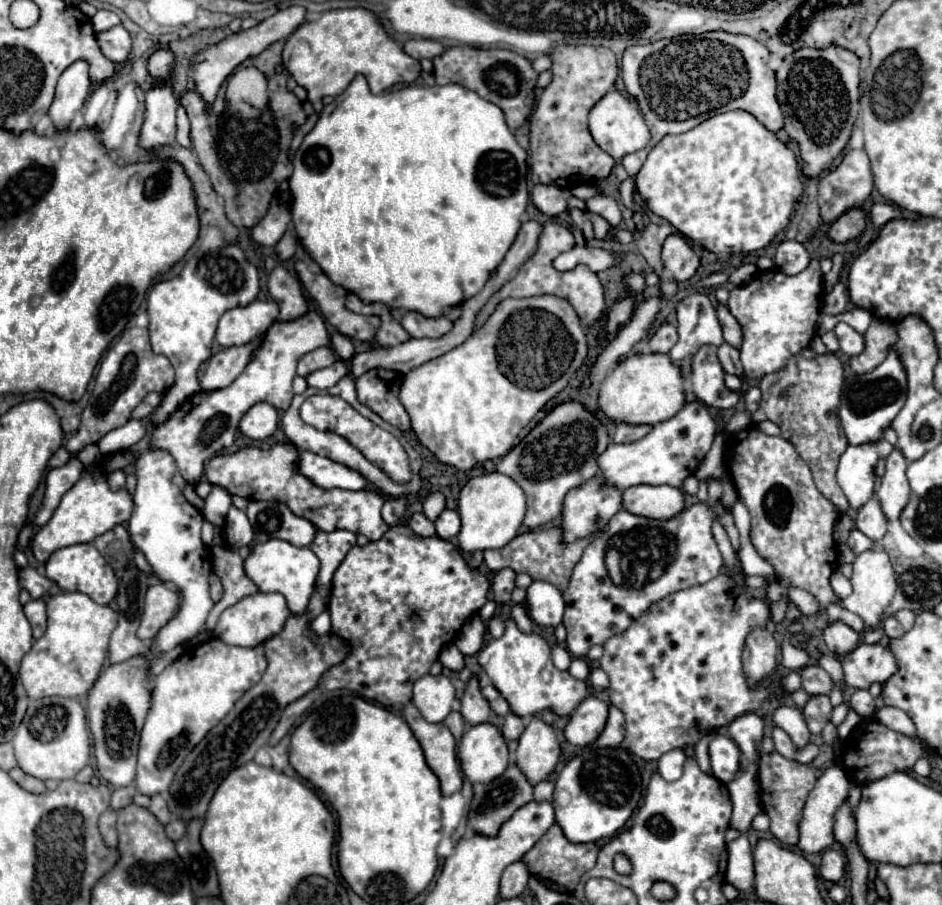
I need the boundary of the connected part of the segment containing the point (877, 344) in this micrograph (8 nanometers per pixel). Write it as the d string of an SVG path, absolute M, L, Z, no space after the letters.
M875 316L869 330L865 332L865 348L863 348L863 352L859 356L851 356L849 366L857 374L871 372L875 366L879 366L885 360L885 356L889 354L889 346L895 340L897 340L897 334L895 334L893 322Z

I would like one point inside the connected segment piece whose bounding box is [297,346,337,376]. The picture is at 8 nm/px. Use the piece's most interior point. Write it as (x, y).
(322, 357)

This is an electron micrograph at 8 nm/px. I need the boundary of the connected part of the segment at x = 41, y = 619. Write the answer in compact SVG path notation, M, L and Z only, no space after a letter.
M45 598L29 600L23 608L25 608L25 616L33 628L33 638L39 638L45 632Z

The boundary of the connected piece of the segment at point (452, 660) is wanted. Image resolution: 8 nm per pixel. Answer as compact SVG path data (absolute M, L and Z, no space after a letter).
M449 644L449 646L443 646L443 648L441 648L439 662L441 662L443 666L447 666L449 670L459 672L459 670L463 668L463 654L457 650L455 644Z

